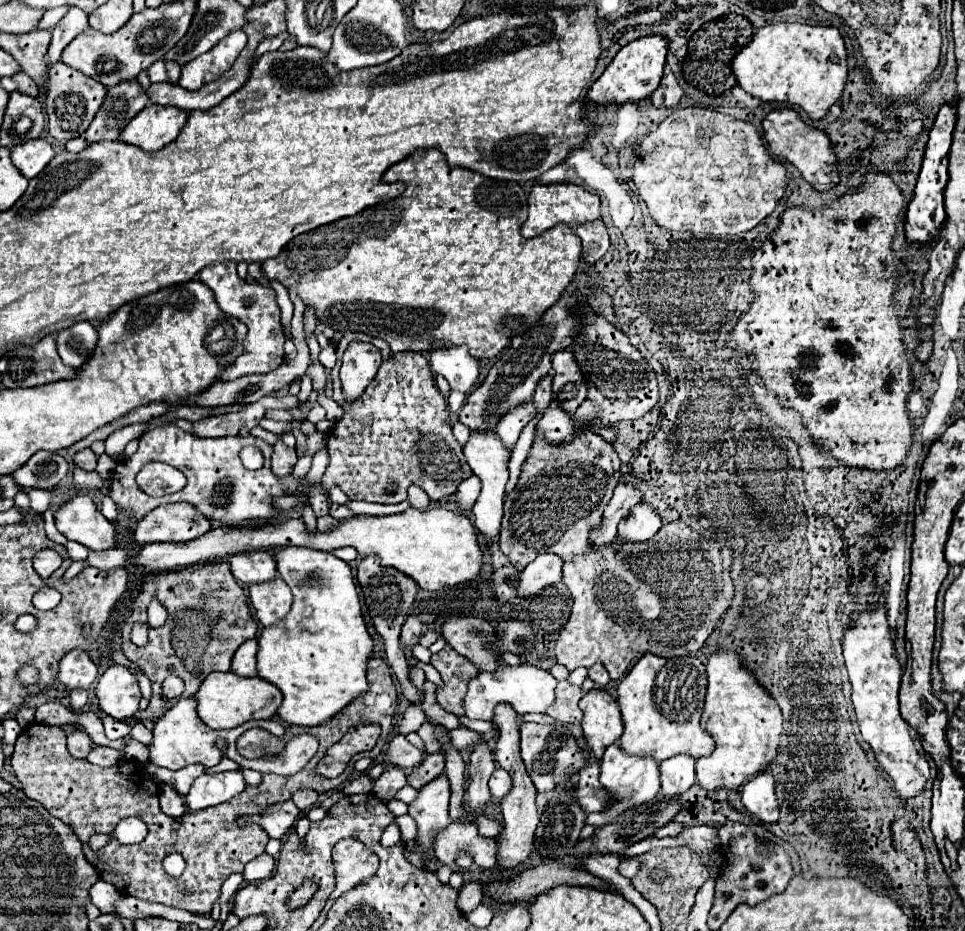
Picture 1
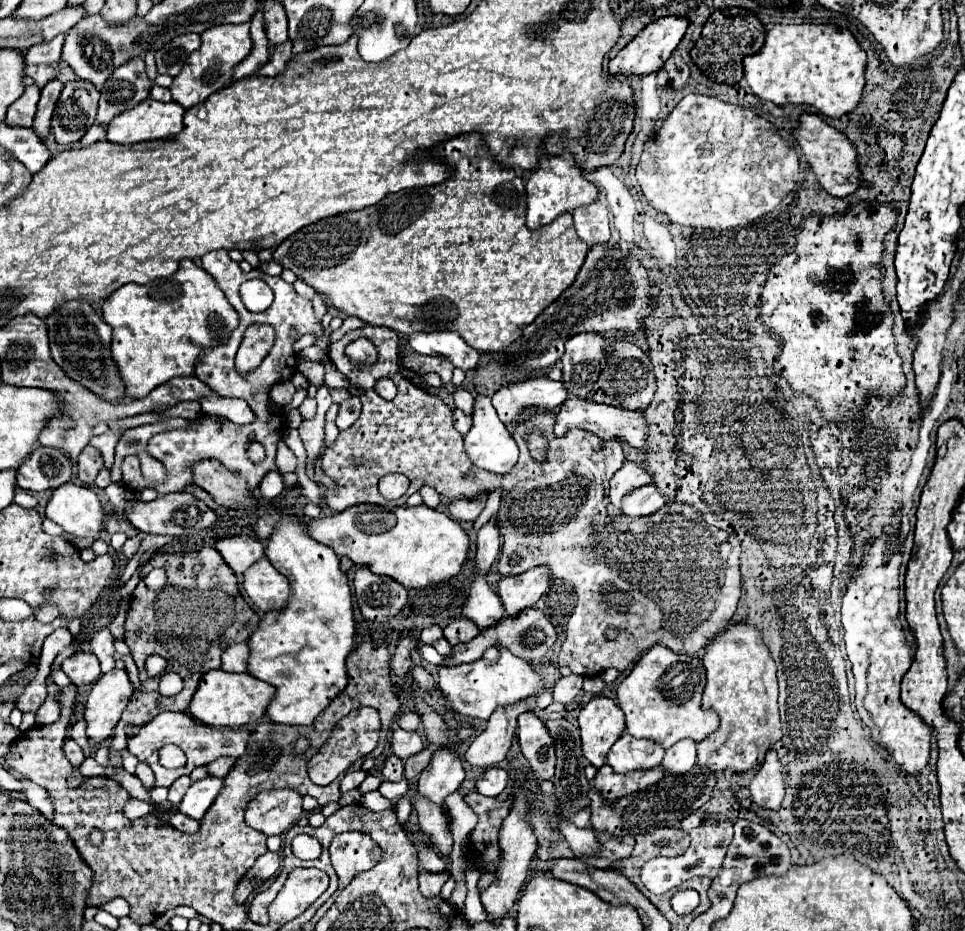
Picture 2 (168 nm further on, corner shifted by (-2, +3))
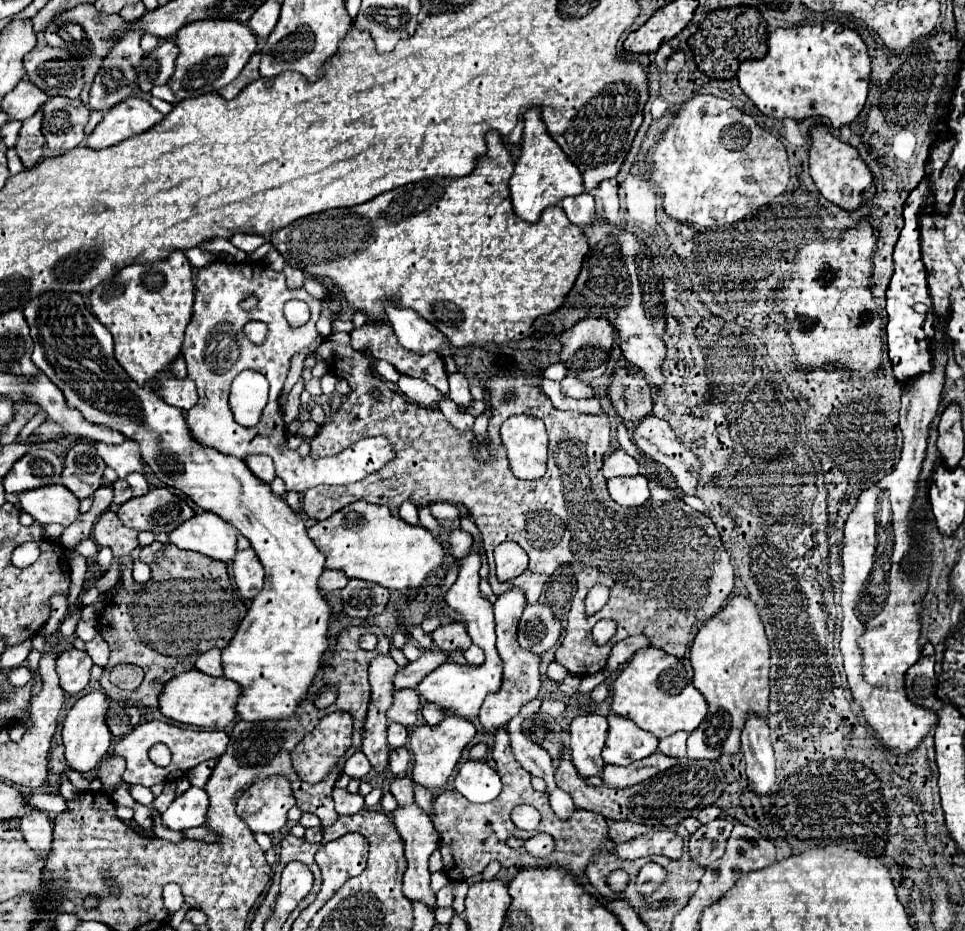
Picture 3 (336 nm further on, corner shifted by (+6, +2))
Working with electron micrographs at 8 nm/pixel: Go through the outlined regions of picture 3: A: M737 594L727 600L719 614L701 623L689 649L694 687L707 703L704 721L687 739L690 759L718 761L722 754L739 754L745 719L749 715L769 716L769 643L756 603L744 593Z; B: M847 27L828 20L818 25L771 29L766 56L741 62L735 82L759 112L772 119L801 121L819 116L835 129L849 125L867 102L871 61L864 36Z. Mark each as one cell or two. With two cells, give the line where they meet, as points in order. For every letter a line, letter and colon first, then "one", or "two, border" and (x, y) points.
A: one
B: one

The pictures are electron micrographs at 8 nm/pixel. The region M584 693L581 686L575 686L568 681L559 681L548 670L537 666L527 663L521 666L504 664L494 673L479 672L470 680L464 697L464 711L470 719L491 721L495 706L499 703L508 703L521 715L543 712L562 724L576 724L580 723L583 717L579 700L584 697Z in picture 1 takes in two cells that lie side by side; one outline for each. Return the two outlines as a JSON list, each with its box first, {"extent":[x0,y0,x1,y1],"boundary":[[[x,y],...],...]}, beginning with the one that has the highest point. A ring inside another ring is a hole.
[{"extent":[464,664,559,721],"boundary":[[[531,664],[521,666],[503,665],[498,671],[479,672],[468,683],[466,697],[464,697],[465,715],[470,719],[491,721],[493,710],[499,703],[511,704],[516,713],[524,715],[527,713],[546,713],[546,710],[554,704],[555,688],[559,680],[552,676],[548,670],[543,670]]]},{"extent":[546,681,584,724],"boundary":[[[559,681],[555,688],[555,701],[546,713],[562,724],[580,723],[583,717],[579,700],[584,697],[581,686],[575,686],[568,681]]]}]

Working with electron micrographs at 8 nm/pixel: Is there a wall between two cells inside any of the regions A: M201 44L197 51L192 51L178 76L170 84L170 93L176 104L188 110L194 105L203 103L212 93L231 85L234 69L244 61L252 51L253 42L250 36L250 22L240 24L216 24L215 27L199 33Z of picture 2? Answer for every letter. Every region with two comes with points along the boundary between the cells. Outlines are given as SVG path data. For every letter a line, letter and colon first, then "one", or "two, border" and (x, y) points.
A: one

